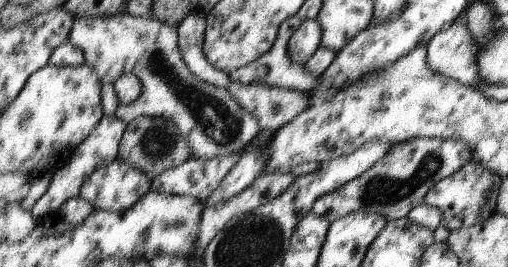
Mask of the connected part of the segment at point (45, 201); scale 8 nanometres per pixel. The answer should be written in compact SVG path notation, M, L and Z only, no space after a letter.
M105 114L100 120L96 130L85 139L80 146L76 148L74 155L65 163L57 172L53 173L52 184L49 190L39 199L31 209L32 215L37 219L43 220L54 213L59 213L60 208L70 199L80 196L80 188L83 186L85 179L88 179L96 170L101 167L109 166L119 157L120 143L123 139L124 132L127 130L125 121L118 119L114 114Z

